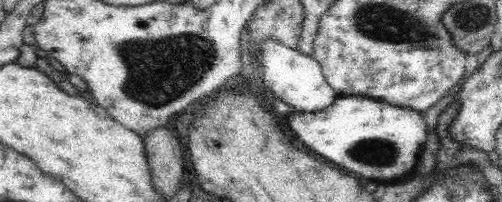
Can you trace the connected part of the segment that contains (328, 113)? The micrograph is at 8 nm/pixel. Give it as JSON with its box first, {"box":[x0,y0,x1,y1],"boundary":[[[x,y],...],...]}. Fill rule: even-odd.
{"box":[285,97,425,183],"boundary":[[[337,97],[325,109],[318,112],[300,112],[285,115],[287,131],[305,145],[311,153],[327,159],[332,165],[339,165],[338,169],[351,175],[361,175],[375,181],[386,183],[409,173],[413,167],[417,169],[417,153],[421,151],[425,143],[425,123],[417,111],[411,111],[408,107],[389,105],[387,102],[377,101],[369,97]]]}

